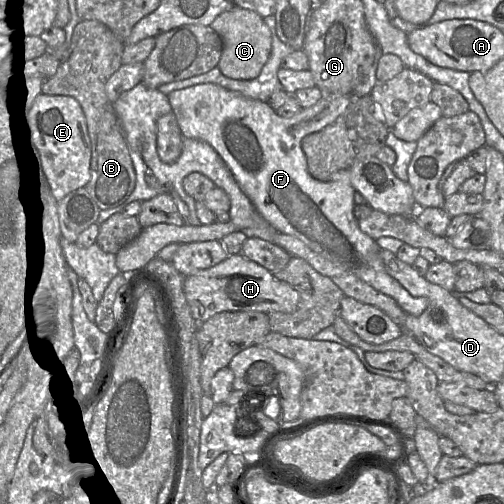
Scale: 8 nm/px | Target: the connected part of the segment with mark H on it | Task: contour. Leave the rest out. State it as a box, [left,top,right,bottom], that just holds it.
[183,254,299,323]

